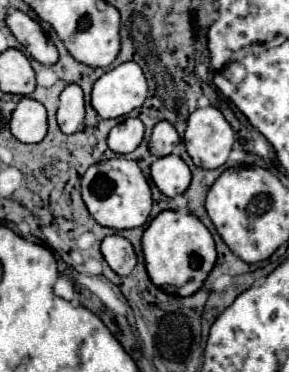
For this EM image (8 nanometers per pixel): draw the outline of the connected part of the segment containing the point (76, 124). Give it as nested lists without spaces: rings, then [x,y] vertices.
[[[66,86],[60,94],[58,106],[58,126],[64,134],[74,134],[80,130],[84,120],[84,96],[80,86]]]

